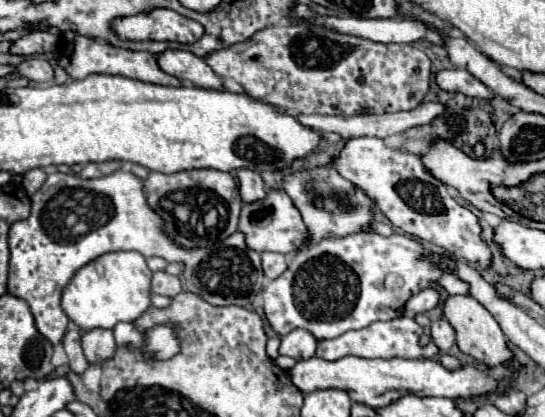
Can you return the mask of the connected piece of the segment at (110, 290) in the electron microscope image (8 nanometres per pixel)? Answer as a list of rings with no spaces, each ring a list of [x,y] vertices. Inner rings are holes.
[[[112,251],[86,263],[70,279],[62,293],[62,309],[82,331],[102,327],[112,329],[120,321],[134,321],[150,307],[152,271],[136,251]]]

